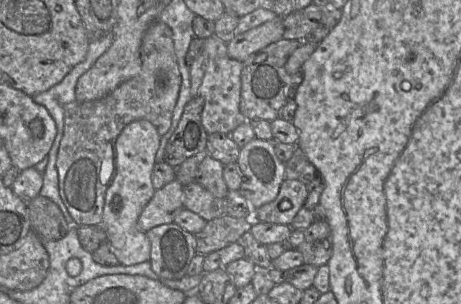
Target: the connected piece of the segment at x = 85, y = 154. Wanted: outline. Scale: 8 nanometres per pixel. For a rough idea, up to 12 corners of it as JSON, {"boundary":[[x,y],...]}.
{"boundary":[[171,28],[146,29],[141,70],[65,105],[56,167],[77,225],[102,225],[115,142],[171,127],[181,86]]}

